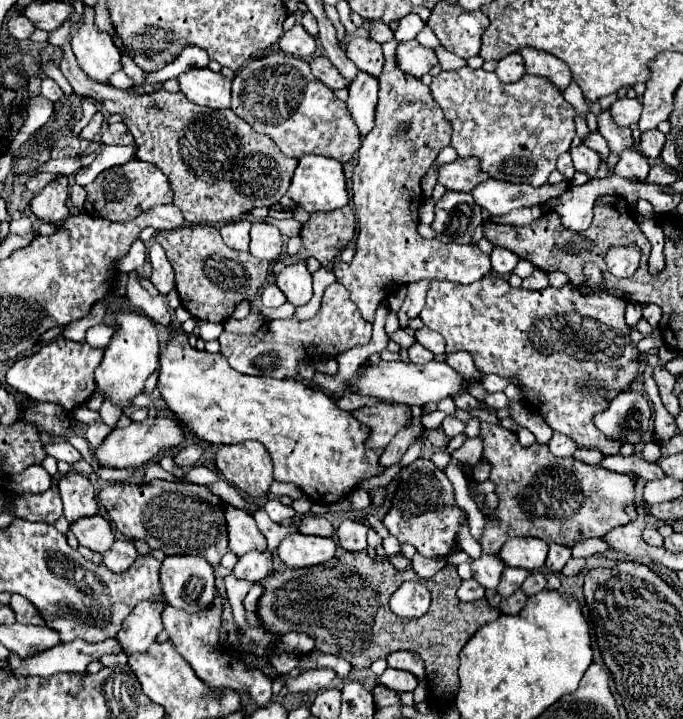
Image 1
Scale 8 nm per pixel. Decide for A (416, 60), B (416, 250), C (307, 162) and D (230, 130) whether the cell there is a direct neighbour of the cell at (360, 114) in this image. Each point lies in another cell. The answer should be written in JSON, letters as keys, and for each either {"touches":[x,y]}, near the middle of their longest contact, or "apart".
{"A":"apart","B":{"touches":[374,109]},"C":"apart","D":"apart"}

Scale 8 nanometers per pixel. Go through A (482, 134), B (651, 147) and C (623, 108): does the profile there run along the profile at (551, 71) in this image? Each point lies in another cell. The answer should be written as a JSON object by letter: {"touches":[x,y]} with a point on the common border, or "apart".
{"A":{"touches":[545,78]},"B":"apart","C":"apart"}

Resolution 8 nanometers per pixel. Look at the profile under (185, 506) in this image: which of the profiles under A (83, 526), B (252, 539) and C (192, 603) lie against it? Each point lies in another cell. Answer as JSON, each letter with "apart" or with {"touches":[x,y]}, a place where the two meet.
{"A":{"touches":[107,518]},"B":{"touches":[226,526]},"C":{"touches":[193,554]}}

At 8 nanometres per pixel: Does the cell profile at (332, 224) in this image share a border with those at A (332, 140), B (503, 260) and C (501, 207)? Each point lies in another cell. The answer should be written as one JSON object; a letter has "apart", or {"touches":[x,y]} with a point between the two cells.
{"A":"apart","B":"apart","C":"apart"}

